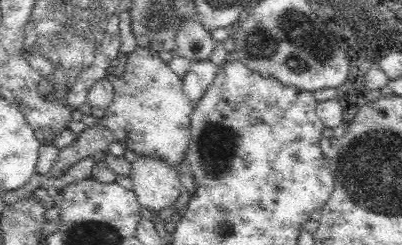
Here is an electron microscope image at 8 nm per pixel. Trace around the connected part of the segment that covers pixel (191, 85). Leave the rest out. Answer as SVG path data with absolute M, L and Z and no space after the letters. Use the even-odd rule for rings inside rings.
M210 59L191 62L190 68L182 80L187 98L194 104L199 102L217 74L218 66Z

